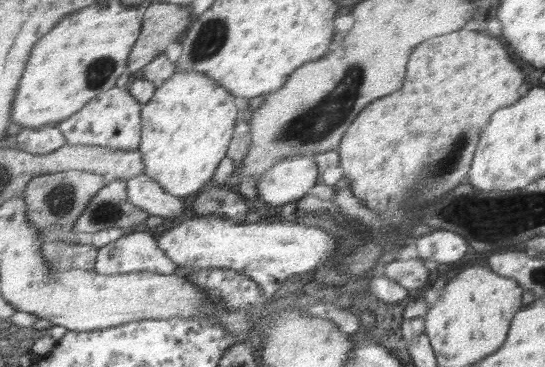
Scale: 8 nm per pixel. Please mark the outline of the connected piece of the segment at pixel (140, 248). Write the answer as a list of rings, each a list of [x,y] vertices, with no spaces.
[[[143,228],[98,249],[94,271],[106,275],[137,271],[172,275],[177,268],[158,248],[157,240],[148,229]]]

